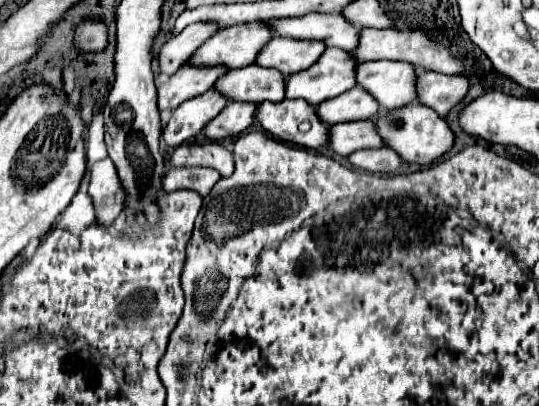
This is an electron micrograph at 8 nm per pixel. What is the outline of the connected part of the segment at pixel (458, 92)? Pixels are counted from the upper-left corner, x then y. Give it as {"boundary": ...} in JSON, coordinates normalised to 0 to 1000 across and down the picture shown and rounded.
{"boundary":[[[777,172],[774,182],[777,251],[803,266],[826,291],[870,227],[870,197],[863,187],[829,187],[811,177]]]}

